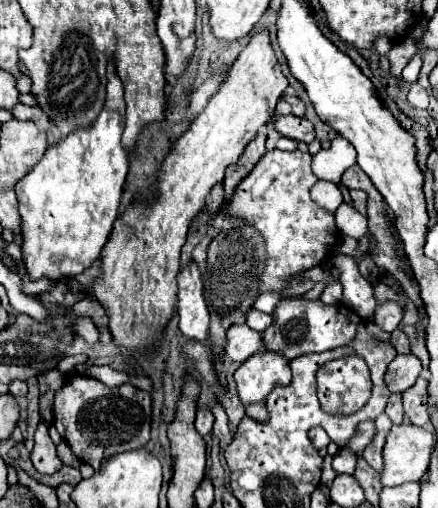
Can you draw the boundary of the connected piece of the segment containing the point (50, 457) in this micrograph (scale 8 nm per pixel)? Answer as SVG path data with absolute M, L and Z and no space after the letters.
M44 420L38 422L36 434L34 434L34 442L36 444L34 444L34 450L32 450L32 456L30 456L34 468L40 474L54 474L56 470L62 468L62 462L56 456L56 446L50 440L48 428L50 428L50 422L44 422Z

